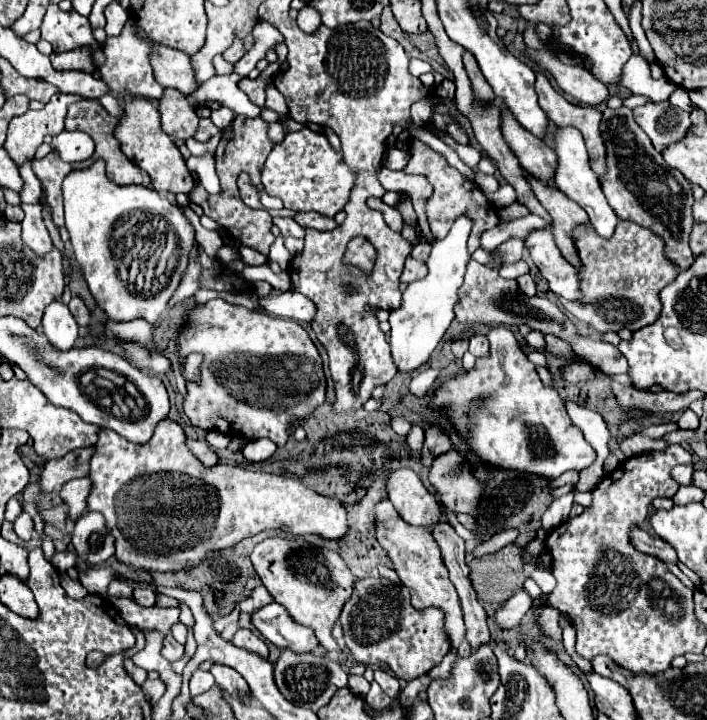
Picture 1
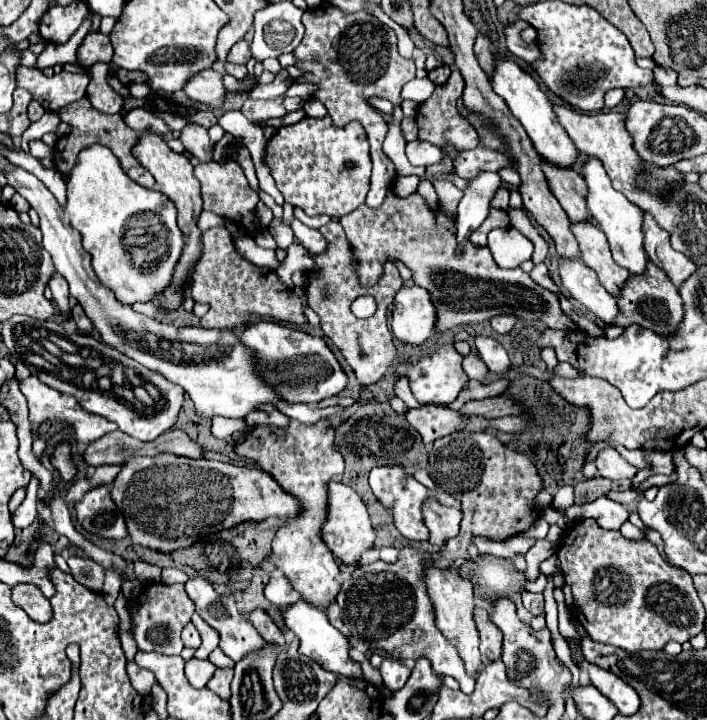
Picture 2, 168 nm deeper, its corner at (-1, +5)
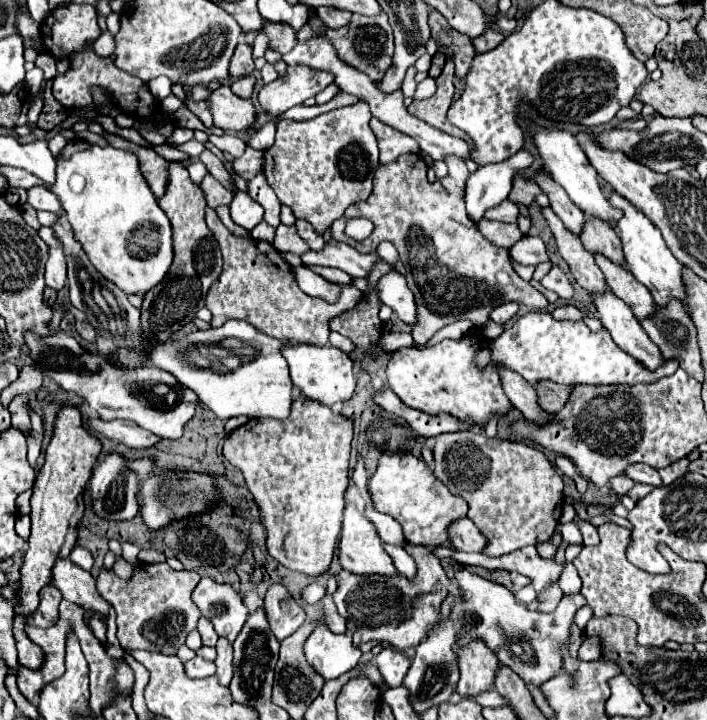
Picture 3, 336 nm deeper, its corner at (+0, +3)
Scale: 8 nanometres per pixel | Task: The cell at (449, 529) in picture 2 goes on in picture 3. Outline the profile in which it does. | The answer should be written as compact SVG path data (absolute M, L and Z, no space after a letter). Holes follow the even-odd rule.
M462 518L450 524L450 540L448 540L456 550L462 552L480 552L486 544L484 536L478 532L472 520Z

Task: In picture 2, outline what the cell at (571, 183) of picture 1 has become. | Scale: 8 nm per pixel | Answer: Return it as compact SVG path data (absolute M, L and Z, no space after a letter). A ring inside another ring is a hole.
M589 158L589 162L583 168L583 176L585 176L587 188L589 188L587 206L593 214L593 218L597 220L599 228L605 232L605 236L611 244L613 258L617 262L621 262L621 266L631 270L633 274L645 274L649 254L645 250L645 238L643 238L643 234L645 234L643 232L643 210L639 206L635 206L633 202L629 202L621 192L617 192L611 186L611 180L609 180L607 172L597 158Z

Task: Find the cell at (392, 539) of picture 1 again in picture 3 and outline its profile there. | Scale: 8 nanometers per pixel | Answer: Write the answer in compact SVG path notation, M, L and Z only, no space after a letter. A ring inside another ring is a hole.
M458 636L454 644L454 654L458 656L460 668L460 680L456 686L460 696L478 694L494 684L494 670L498 668L498 658L484 640L470 640L468 644L460 644Z

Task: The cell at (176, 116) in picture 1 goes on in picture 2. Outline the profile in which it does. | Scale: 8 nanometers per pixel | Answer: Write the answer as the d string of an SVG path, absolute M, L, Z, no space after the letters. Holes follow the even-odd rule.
M189 124L181 132L181 142L183 142L185 150L189 150L201 162L211 162L213 160L213 144L211 144L209 134L207 134L207 130L203 126Z

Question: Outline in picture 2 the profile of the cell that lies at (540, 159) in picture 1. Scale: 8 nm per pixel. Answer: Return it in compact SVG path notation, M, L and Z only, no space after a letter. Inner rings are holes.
M543 162L543 172L549 182L553 196L559 200L563 210L567 212L571 222L589 222L593 220L587 208L587 184L585 180L571 168L557 168Z

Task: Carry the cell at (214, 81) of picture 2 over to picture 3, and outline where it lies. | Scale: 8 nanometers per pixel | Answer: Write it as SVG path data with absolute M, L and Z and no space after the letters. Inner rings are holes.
M230 86L216 88L208 98L206 104L214 116L214 126L222 130L250 130L252 122L256 118L256 110L250 100L238 98Z

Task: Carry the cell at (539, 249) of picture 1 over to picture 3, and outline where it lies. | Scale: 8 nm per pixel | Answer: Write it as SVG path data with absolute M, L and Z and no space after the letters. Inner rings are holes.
M604 292L598 294L598 298L594 298L594 294L590 294L590 302L596 306L602 326L610 332L612 340L622 350L630 352L646 368L654 370L662 364L664 358L660 350L656 348L656 344L652 344L632 310L618 296L614 296L612 292Z

